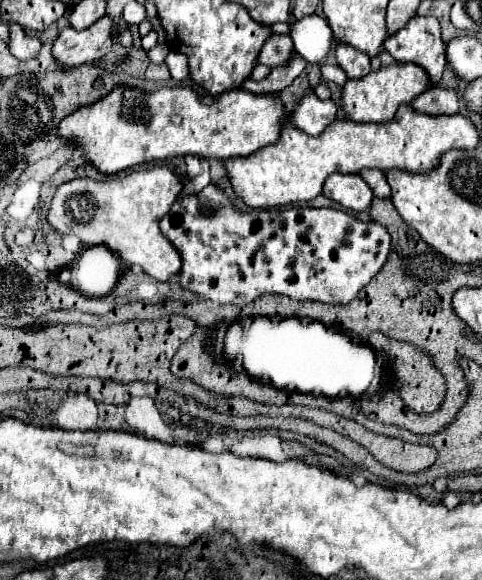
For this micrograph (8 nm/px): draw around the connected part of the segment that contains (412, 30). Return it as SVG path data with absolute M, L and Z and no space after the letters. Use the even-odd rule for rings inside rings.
M415 16L399 32L391 34L383 46L395 58L395 62L413 62L421 66L429 74L431 84L441 80L447 60L437 18Z

